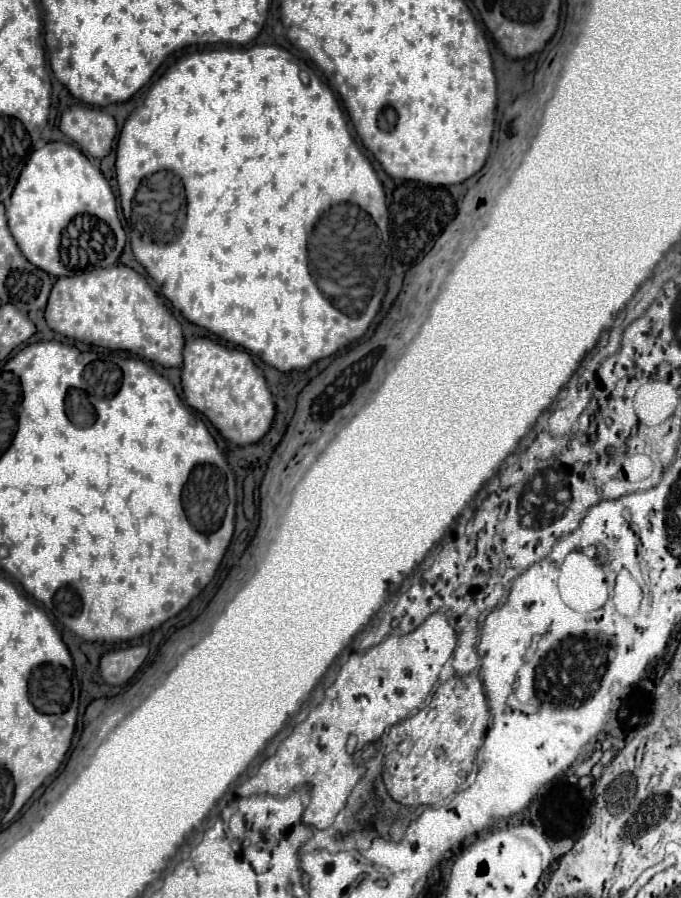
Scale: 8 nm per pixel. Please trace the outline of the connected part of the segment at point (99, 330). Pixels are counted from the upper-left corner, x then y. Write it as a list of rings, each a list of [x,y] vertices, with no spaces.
[[[125,265],[65,279],[59,277],[51,289],[45,321],[53,331],[69,339],[115,351],[129,351],[163,367],[181,367],[183,363],[183,331],[179,321],[169,313],[147,279]]]

